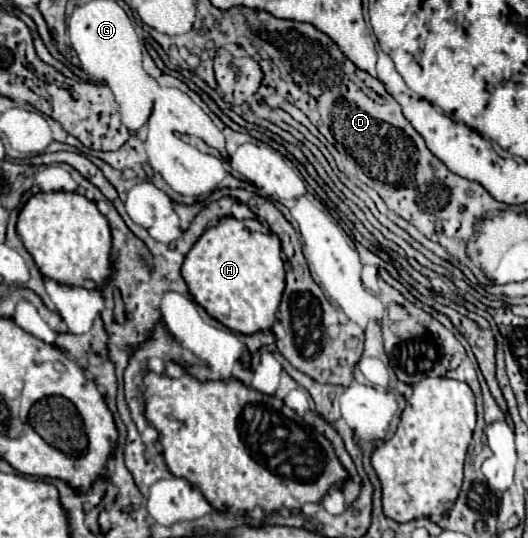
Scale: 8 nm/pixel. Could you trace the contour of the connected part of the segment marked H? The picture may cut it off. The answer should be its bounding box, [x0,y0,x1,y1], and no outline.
[181,218,285,336]

